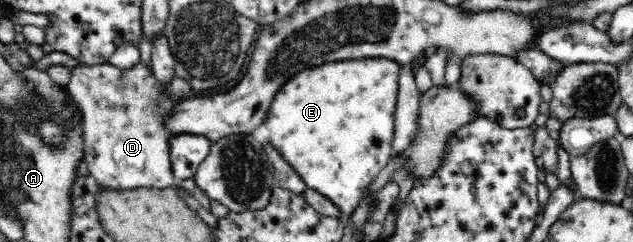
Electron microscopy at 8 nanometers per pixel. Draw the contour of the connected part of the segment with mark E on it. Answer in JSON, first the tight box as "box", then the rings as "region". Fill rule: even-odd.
{"box":[265,57,402,220],"region":[[[365,57],[351,59],[351,62],[331,62],[301,72],[279,90],[265,118],[269,142],[275,150],[297,170],[309,189],[326,196],[341,209],[343,220],[353,212],[371,182],[393,158],[393,116],[402,67],[389,58]]]}

